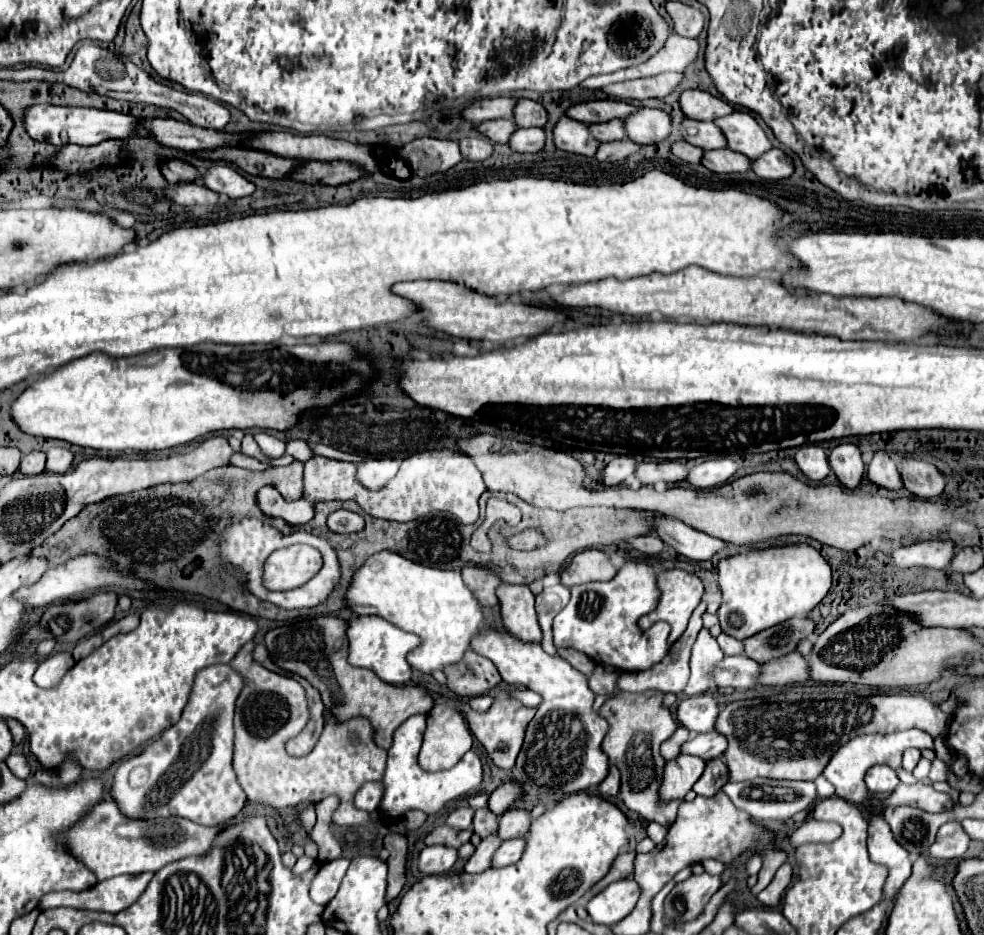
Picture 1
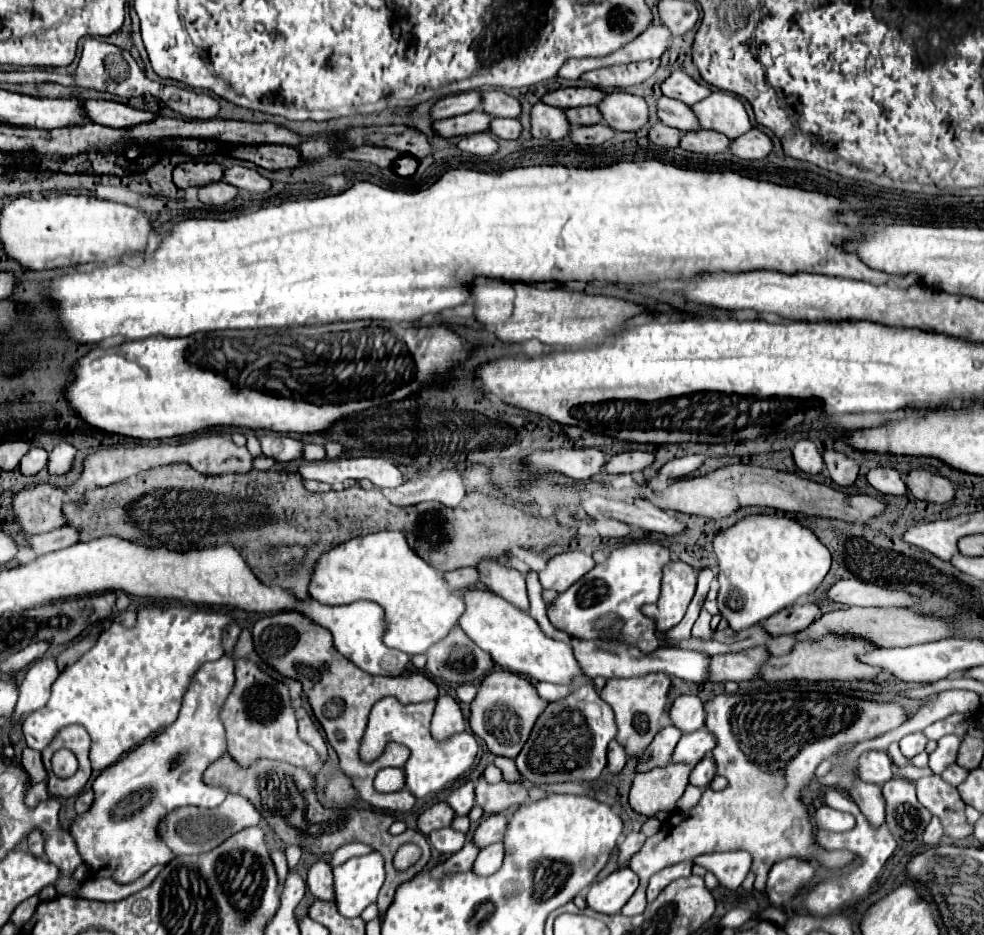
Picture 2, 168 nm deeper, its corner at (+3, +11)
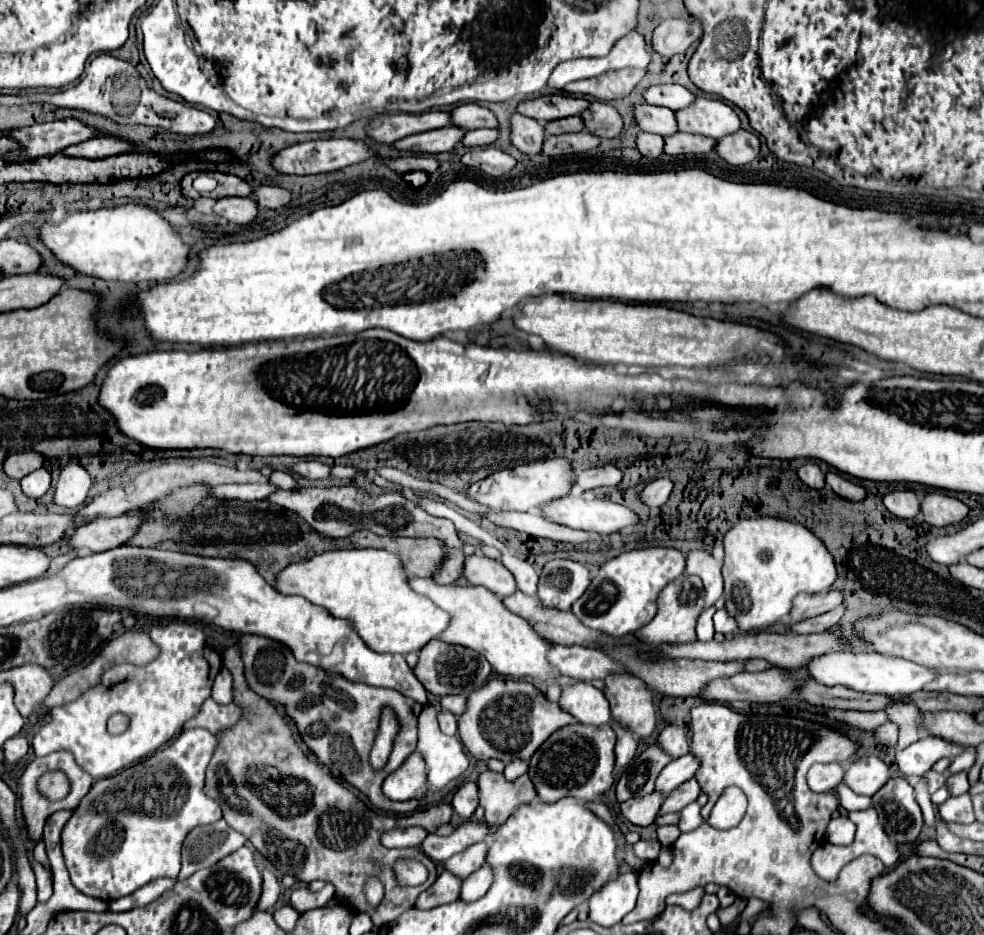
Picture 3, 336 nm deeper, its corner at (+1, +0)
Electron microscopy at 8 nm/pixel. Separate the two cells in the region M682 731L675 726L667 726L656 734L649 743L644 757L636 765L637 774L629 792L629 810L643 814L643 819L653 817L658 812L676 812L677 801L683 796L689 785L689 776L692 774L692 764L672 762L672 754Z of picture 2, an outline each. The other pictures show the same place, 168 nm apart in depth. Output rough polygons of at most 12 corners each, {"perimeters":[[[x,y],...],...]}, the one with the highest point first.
{"perimeters":[[[673,725],[649,743],[638,773],[672,762],[682,731]],[[671,762],[636,774],[629,810],[643,819],[676,812],[692,764]]]}

